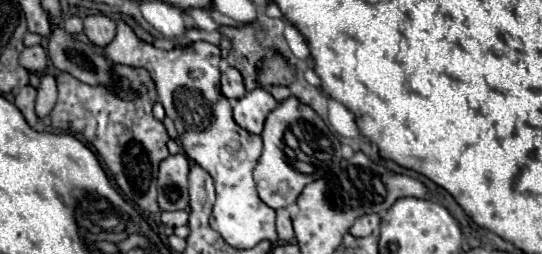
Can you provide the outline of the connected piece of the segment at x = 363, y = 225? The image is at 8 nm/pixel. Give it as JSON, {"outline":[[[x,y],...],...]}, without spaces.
{"outline":[[[366,214],[366,216],[360,216],[352,228],[350,228],[350,234],[360,238],[360,236],[368,236],[368,234],[374,234],[380,226],[380,216],[378,214]]]}

